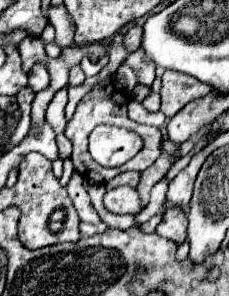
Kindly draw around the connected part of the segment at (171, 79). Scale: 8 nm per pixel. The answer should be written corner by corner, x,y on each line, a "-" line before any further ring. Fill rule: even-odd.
167,69
163,73
163,83
161,83
161,111
167,117
173,117
179,109
183,109
189,101
205,97
211,91
207,83
201,83
193,79
191,75
177,73

